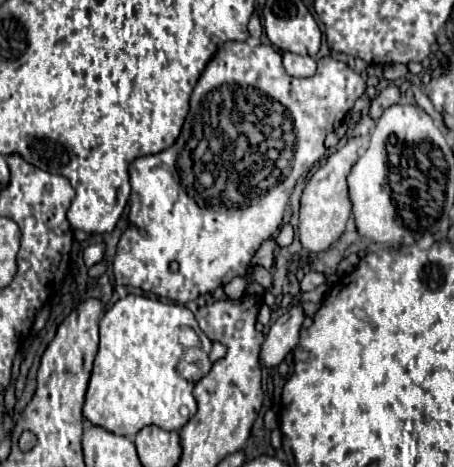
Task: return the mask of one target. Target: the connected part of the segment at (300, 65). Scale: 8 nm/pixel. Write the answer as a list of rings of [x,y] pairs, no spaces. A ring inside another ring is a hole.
[[[283,53],[283,67],[293,77],[311,77],[317,71],[317,63],[313,57],[301,57],[295,53]]]

